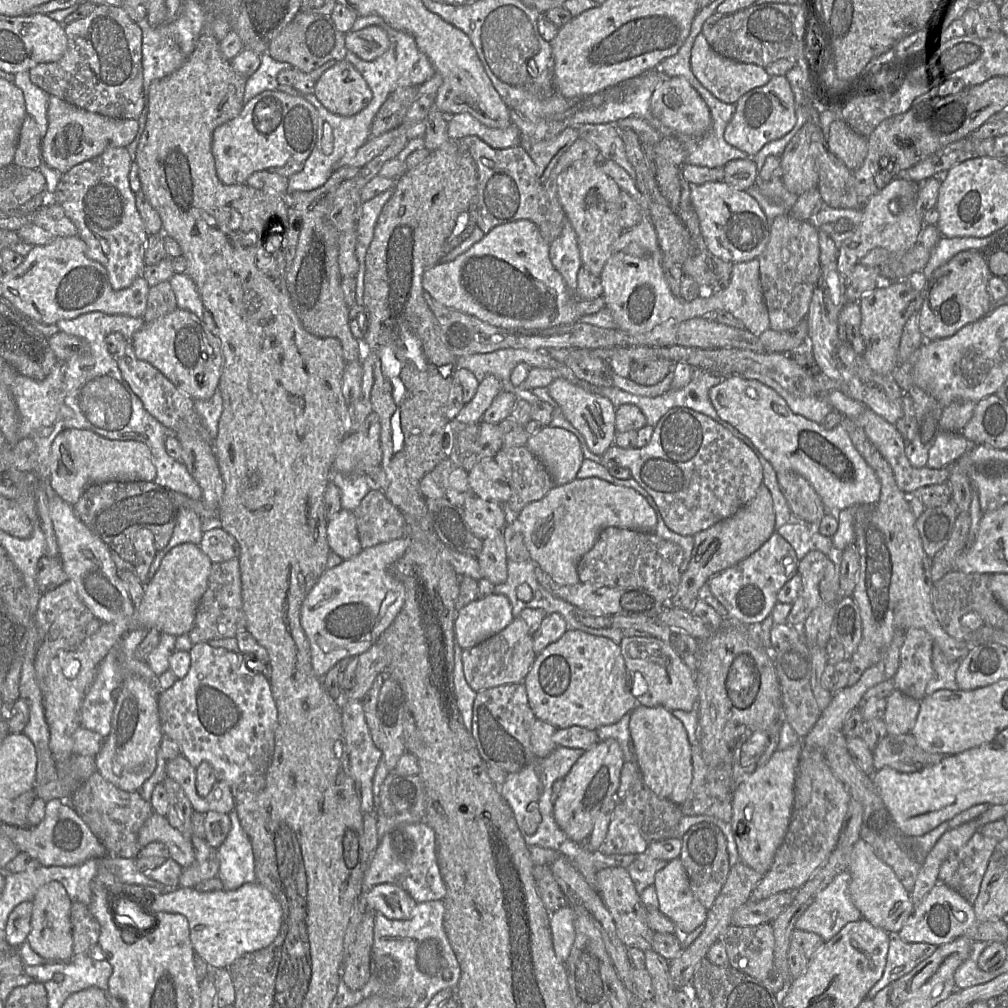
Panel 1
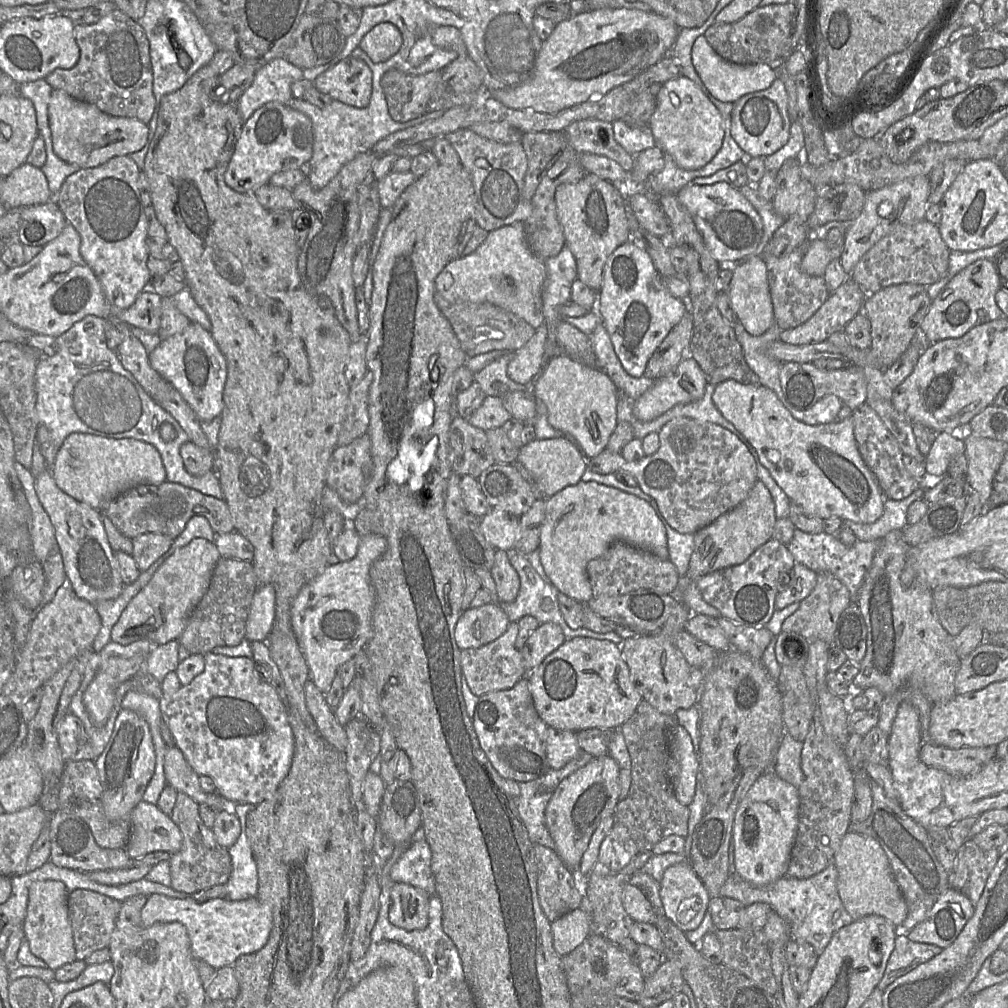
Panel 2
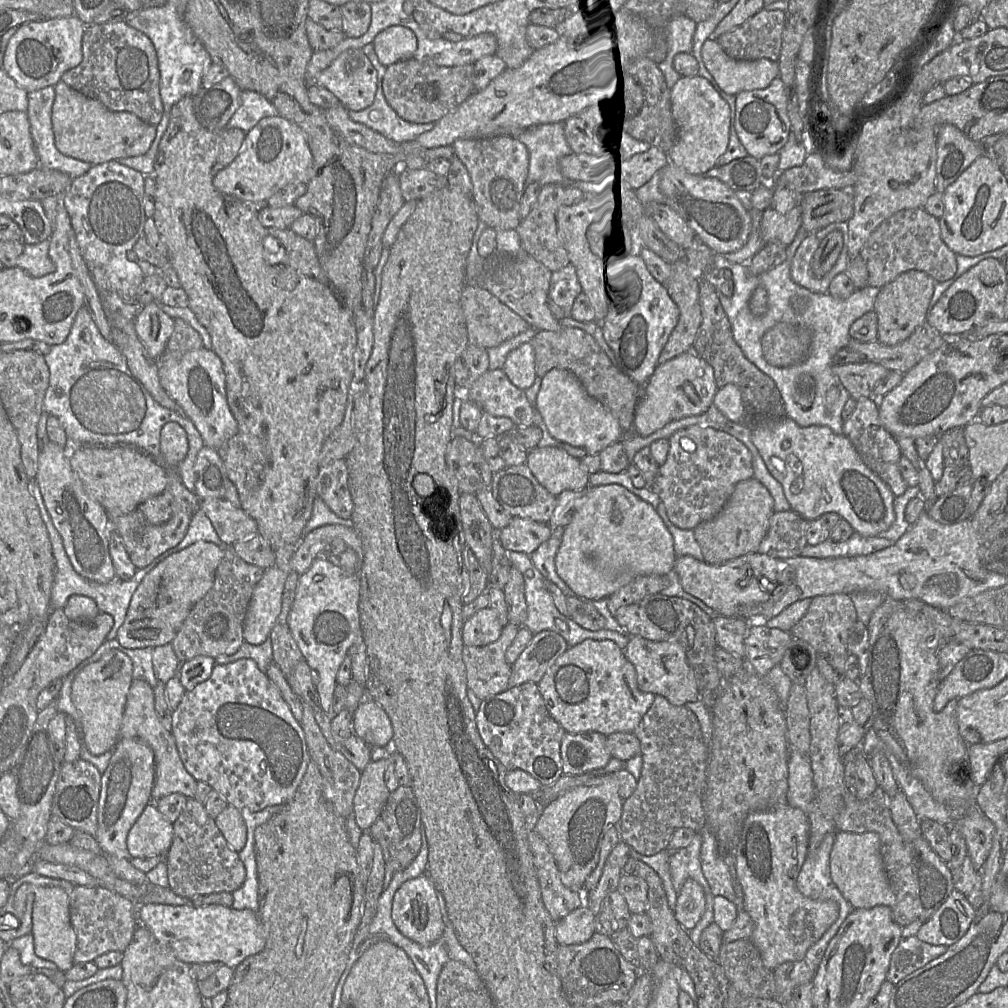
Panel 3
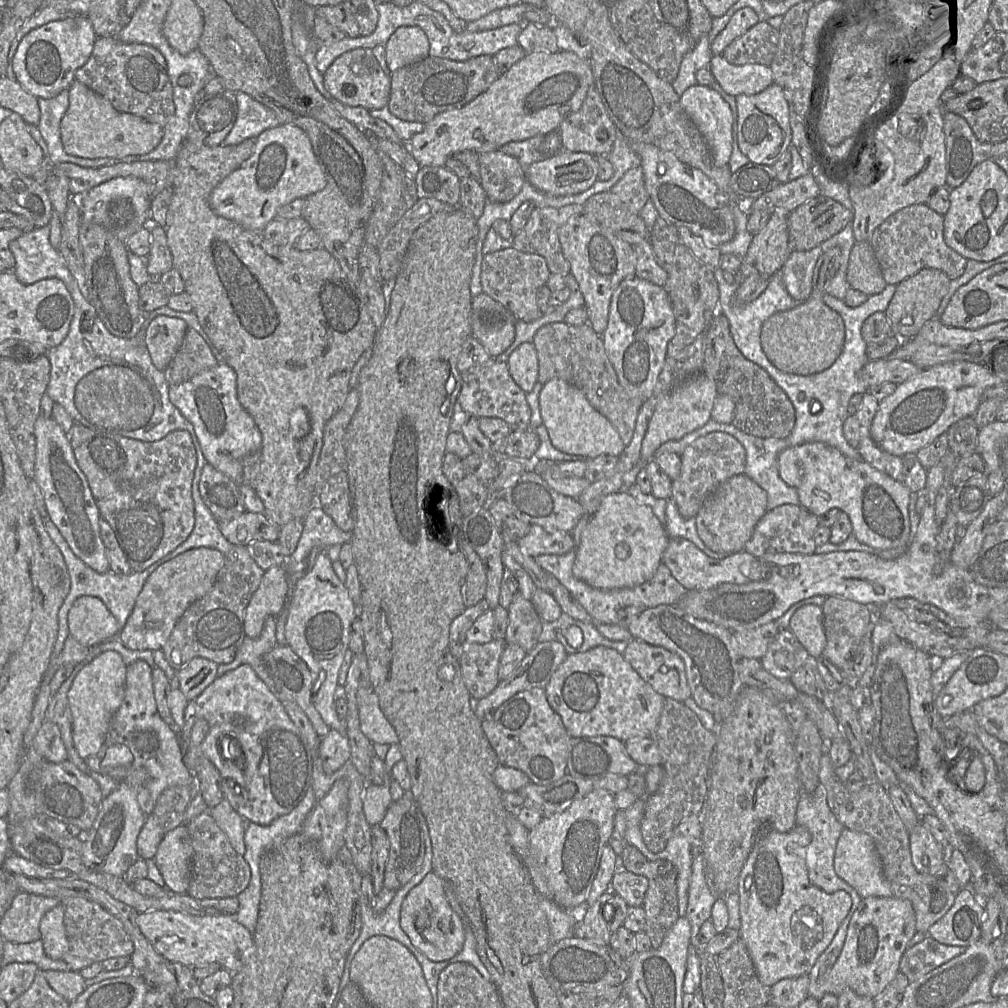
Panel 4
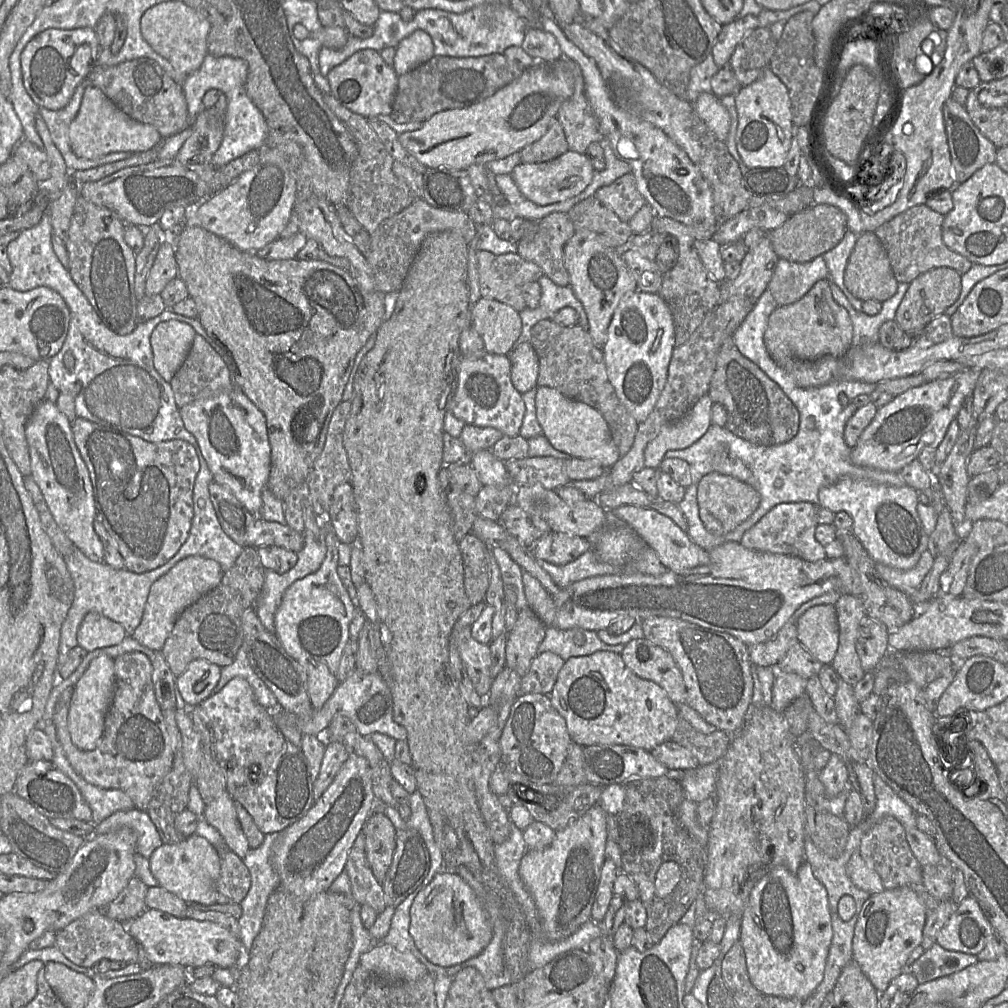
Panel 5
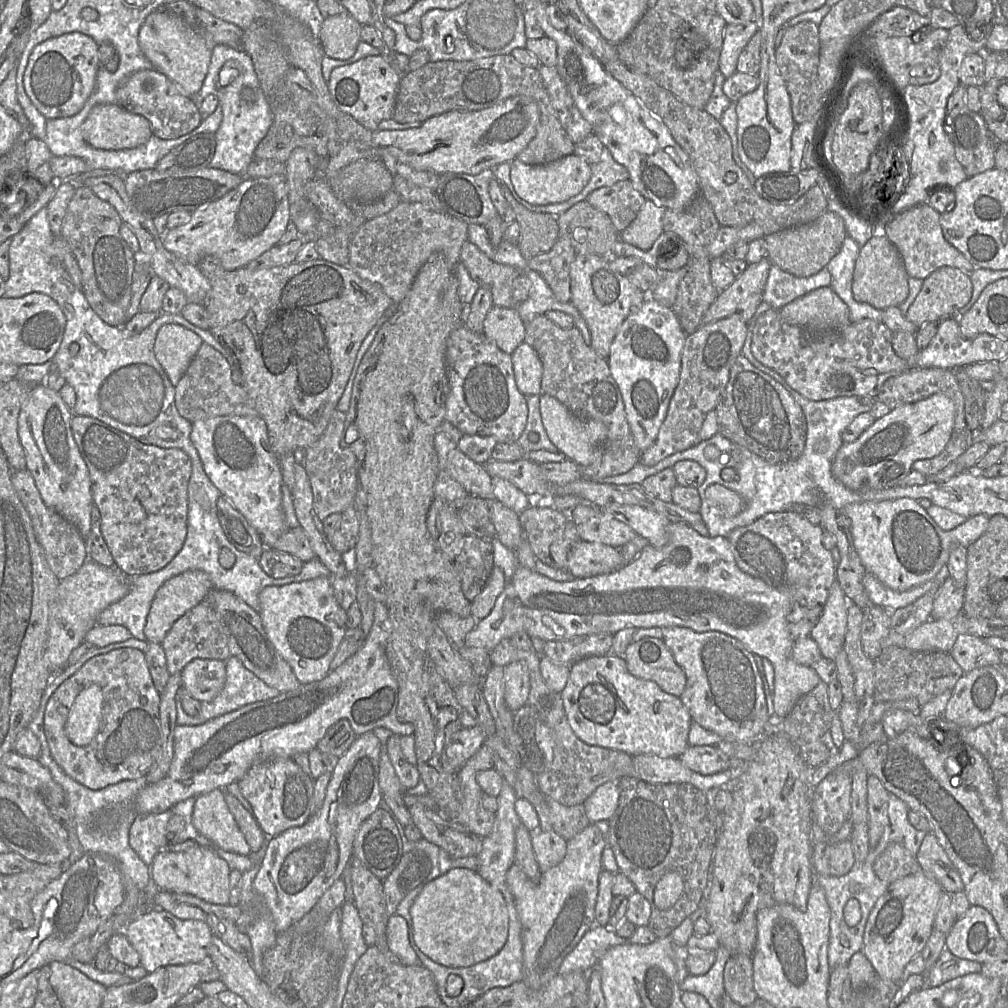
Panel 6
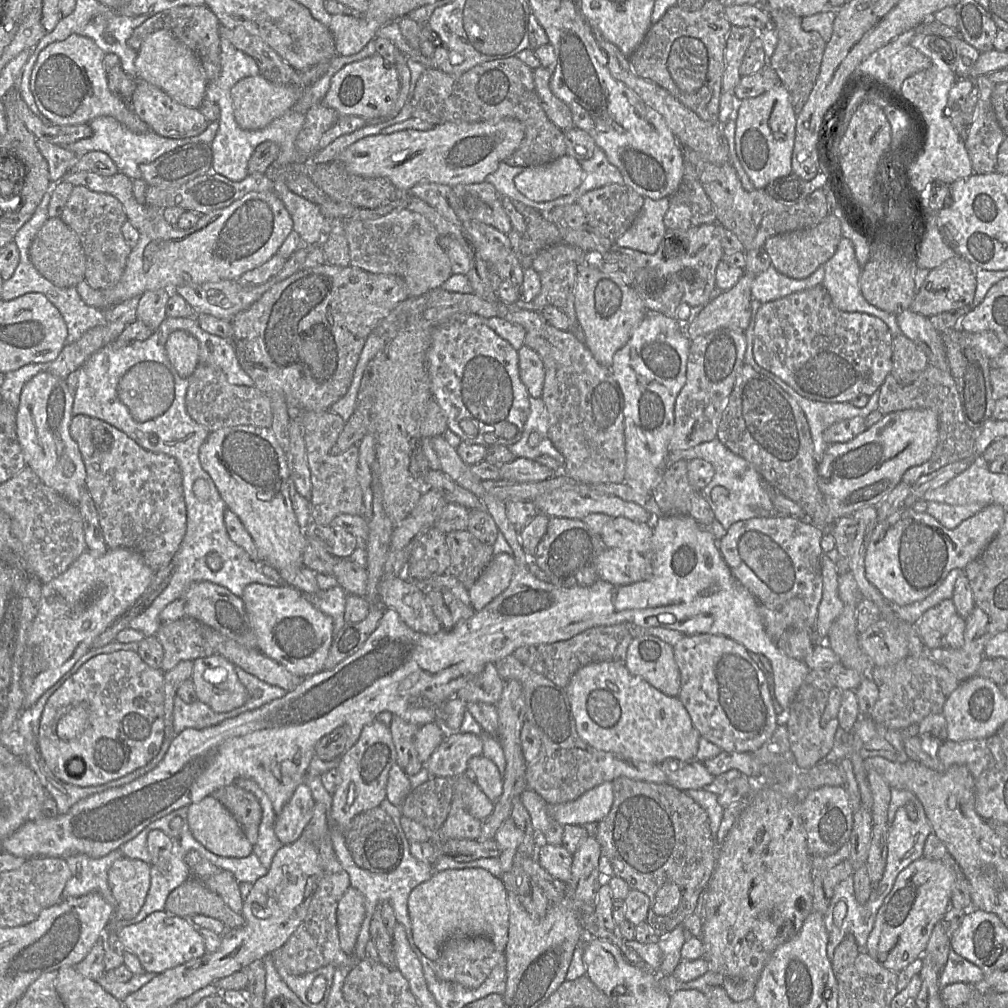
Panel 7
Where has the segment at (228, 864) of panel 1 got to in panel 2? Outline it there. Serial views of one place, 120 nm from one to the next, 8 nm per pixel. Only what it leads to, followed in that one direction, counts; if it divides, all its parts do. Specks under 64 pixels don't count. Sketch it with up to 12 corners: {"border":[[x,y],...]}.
{"border":[[256,805],[228,806],[241,834],[227,849],[232,870],[227,899],[240,901],[258,893],[256,862],[246,835],[247,814]]}

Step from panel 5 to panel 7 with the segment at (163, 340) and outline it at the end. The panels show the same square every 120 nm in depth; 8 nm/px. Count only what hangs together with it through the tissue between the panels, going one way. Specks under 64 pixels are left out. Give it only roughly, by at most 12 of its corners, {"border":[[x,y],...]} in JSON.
{"border":[[172,332],[165,350],[182,378],[199,364],[199,342]]}

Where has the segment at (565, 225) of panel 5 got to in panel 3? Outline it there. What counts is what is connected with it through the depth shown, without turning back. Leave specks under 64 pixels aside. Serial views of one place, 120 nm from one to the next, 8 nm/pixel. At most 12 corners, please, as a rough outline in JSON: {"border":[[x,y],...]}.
{"border":[[547,184],[517,229],[524,253],[551,272],[570,263],[556,212],[586,195]]}

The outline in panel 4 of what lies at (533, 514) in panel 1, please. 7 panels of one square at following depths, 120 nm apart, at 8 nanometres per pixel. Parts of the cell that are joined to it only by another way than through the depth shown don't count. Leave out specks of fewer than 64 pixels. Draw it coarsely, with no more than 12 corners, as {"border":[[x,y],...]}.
{"border":[[626,490],[606,496],[576,550],[575,578],[632,588],[669,535]]}

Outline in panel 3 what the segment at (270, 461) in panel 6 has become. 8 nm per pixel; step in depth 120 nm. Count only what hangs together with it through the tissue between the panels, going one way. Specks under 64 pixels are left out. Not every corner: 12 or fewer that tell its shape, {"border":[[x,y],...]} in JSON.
{"border":[[220,358],[158,364],[161,386],[218,450],[237,433]]}

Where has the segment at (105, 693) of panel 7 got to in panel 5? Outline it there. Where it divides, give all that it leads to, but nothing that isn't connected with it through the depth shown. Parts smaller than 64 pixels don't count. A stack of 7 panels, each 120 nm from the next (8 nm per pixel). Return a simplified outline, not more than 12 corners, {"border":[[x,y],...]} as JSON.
{"border":[[148,656],[114,658],[93,750],[72,743],[64,690],[53,716],[73,769],[147,810],[172,740]]}

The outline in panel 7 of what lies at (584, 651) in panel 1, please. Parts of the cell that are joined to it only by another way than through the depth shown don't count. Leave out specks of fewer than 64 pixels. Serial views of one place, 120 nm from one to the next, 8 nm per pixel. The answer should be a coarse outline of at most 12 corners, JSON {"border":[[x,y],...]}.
{"border":[[589,664],[565,689],[593,748],[656,765],[696,758],[679,698],[625,664]]}

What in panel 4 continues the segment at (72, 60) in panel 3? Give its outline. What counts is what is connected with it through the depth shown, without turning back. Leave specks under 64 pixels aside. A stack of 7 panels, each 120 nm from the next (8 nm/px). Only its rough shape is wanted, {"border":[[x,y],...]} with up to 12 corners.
{"border":[[87,16],[33,29],[12,59],[36,98],[67,90],[97,36]]}

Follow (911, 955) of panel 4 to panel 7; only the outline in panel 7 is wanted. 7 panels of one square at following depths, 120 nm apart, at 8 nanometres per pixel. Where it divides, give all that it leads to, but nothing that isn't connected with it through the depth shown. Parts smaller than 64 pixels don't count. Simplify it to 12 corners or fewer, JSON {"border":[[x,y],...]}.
{"border":[[950,949],[939,973],[943,988],[961,982],[983,986],[979,967]]}

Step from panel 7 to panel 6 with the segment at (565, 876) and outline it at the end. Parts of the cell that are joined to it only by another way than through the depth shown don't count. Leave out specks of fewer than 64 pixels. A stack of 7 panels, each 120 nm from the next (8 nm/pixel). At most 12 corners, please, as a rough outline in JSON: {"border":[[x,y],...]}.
{"border":[[554,831],[532,833],[541,872],[558,865],[567,841]]}

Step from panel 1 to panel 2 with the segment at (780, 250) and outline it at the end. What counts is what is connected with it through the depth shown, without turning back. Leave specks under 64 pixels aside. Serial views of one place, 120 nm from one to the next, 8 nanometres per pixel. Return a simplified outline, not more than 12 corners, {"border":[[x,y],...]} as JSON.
{"border":[[810,239],[764,259],[774,321],[807,321],[830,294],[801,268]]}

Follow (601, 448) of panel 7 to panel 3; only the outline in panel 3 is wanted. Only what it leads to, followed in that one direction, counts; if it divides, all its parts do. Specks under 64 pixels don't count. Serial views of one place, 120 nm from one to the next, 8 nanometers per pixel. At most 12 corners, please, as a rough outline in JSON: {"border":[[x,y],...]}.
{"border":[[577,327],[538,330],[537,376],[570,371],[634,429],[639,384]]}

